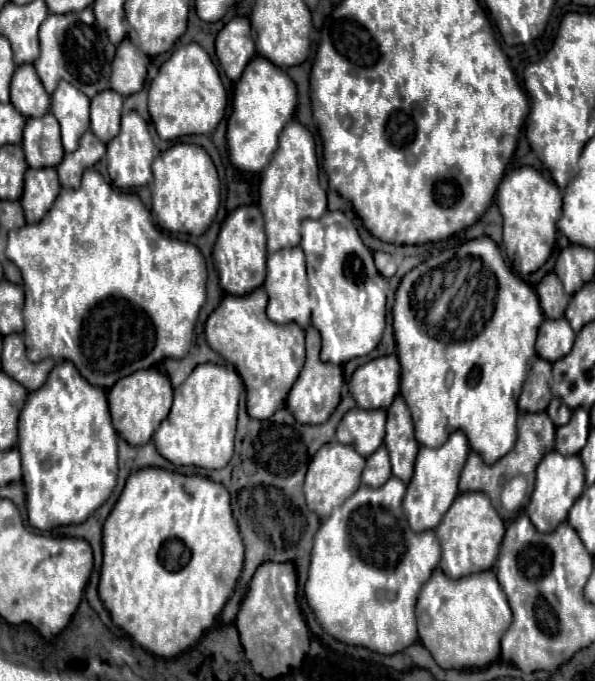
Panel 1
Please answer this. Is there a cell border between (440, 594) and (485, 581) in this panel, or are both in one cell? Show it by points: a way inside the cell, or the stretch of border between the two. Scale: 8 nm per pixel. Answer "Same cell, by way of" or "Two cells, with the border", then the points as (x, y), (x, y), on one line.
Same cell, by way of (461, 587)

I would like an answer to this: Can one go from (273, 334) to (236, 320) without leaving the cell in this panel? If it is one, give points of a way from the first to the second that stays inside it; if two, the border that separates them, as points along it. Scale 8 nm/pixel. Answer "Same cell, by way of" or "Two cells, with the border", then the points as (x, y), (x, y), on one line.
Same cell, by way of (256, 325)

